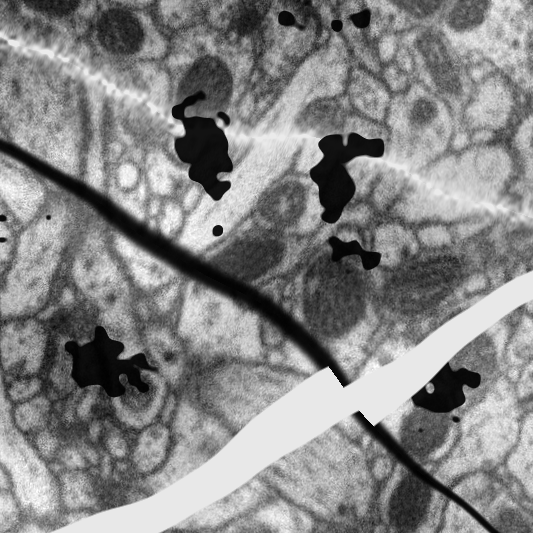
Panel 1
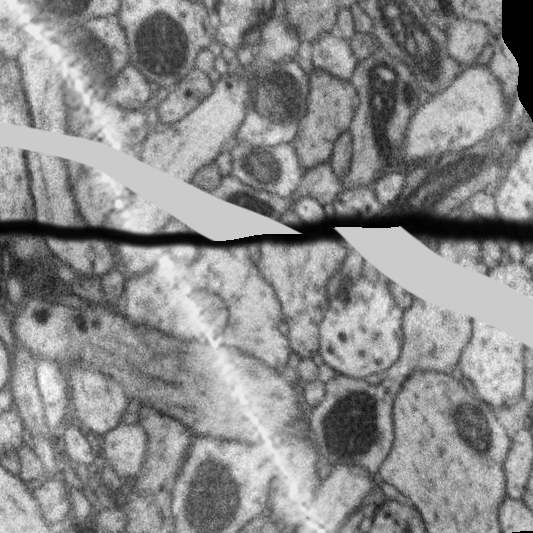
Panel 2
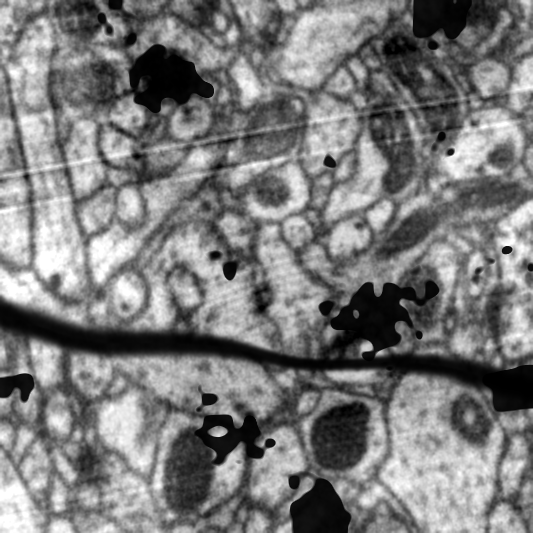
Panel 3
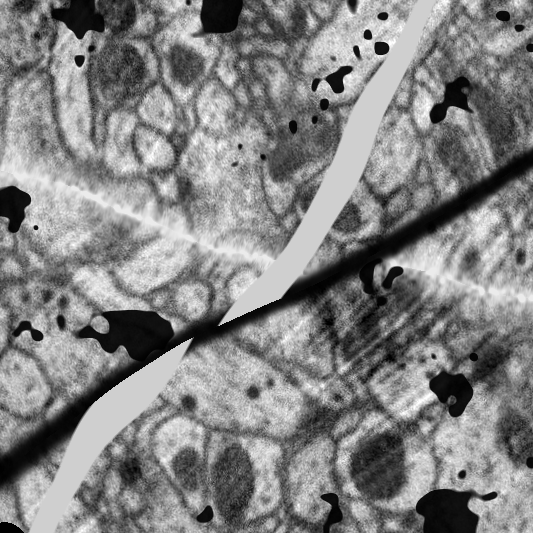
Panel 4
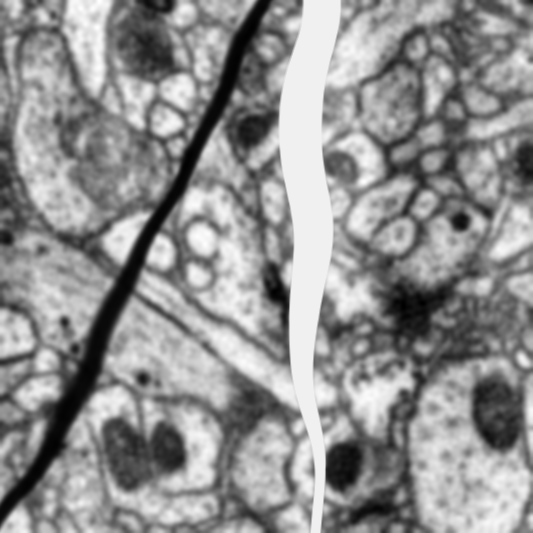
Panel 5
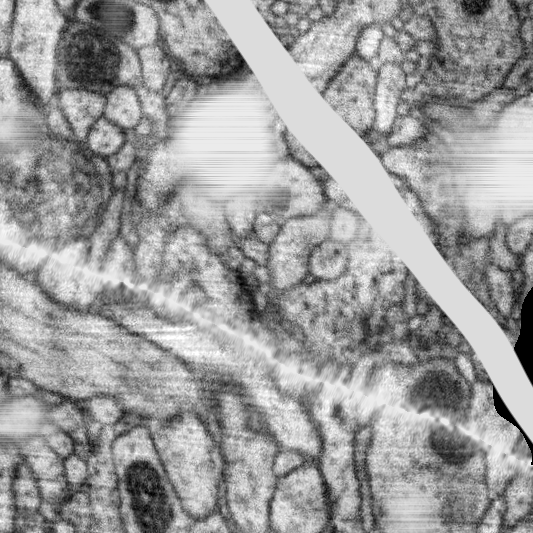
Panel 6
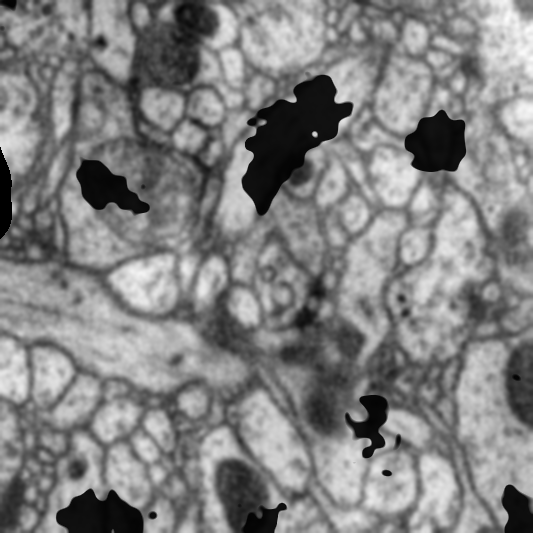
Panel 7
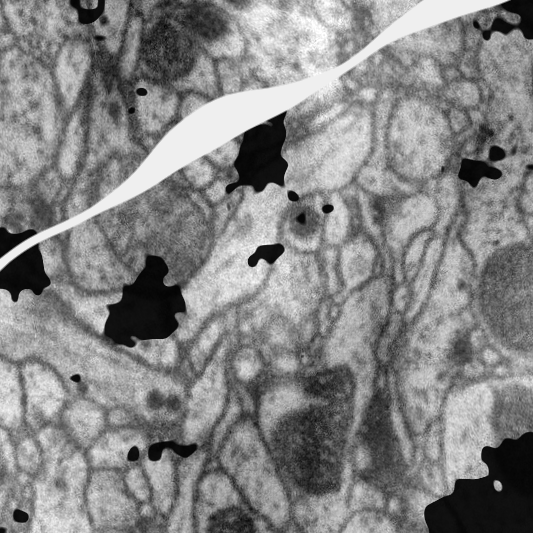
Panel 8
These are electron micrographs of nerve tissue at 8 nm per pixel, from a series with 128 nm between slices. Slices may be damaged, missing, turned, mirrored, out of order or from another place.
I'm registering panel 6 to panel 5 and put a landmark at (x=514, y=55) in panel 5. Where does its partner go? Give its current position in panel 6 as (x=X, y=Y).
(x=457, y=56)

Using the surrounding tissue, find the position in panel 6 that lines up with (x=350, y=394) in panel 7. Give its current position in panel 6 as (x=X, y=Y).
(x=270, y=408)

